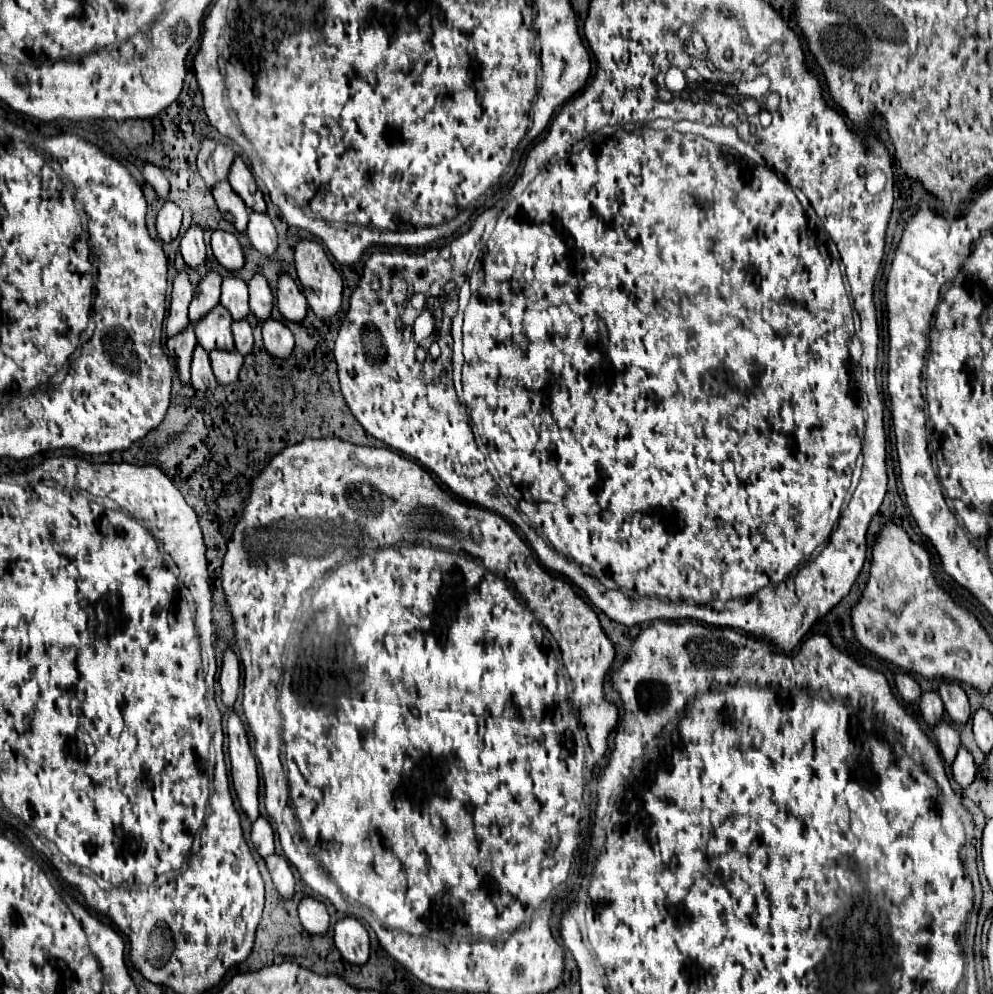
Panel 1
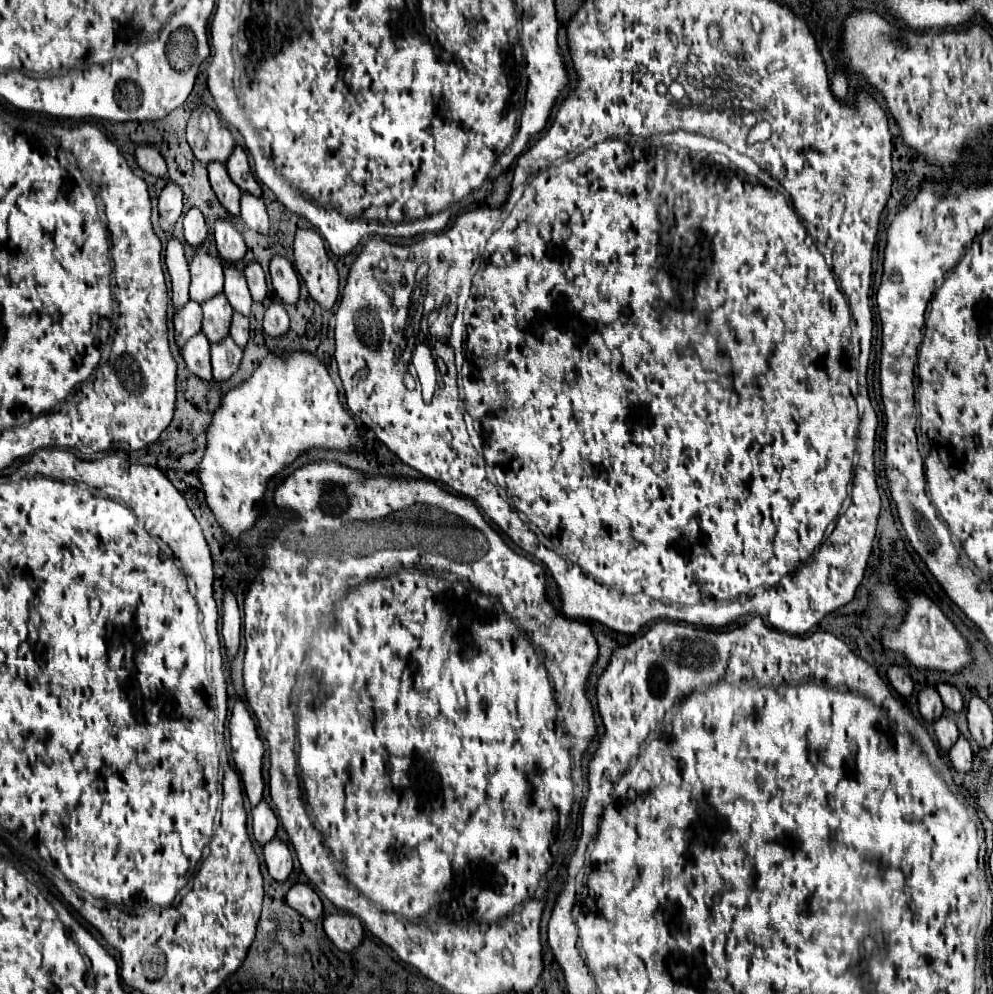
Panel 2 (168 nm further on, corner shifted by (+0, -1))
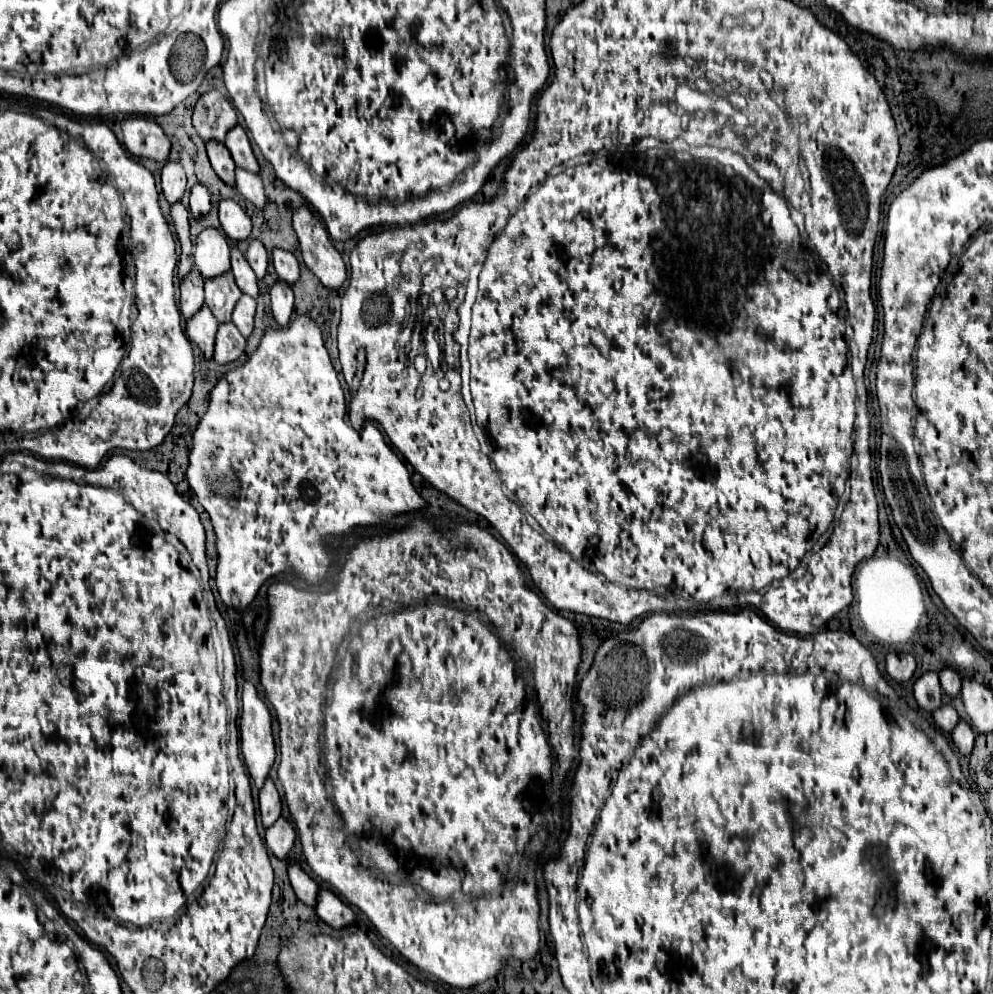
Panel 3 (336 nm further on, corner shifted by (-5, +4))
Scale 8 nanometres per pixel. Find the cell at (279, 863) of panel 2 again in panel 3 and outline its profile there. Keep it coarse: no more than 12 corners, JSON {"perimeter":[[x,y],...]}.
{"perimeter":[[277,819],[265,831],[265,843],[277,859],[287,859],[295,843],[289,821]]}

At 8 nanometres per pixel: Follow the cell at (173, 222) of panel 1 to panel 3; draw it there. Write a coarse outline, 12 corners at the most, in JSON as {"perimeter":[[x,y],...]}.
{"perimeter":[[167,161],[161,173],[165,199],[173,205],[185,193],[185,171]]}

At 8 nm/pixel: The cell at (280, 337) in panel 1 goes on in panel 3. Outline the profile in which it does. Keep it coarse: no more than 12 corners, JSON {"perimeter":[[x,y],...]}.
{"perimeter":[[285,281],[271,287],[273,319],[289,325],[293,291]]}

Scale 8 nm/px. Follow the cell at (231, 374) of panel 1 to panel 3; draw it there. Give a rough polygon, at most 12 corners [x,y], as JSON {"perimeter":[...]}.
{"perimeter":[[233,323],[219,325],[215,363],[233,363],[245,337]]}

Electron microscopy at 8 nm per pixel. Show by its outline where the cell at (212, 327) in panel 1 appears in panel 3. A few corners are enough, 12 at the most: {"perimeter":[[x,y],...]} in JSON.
{"perimeter":[[231,273],[205,281],[205,305],[231,321],[241,291]]}

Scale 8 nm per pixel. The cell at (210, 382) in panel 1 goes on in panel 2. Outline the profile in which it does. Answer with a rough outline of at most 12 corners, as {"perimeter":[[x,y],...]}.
{"perimeter":[[204,332],[192,336],[182,356],[192,374],[212,380],[210,342]]}

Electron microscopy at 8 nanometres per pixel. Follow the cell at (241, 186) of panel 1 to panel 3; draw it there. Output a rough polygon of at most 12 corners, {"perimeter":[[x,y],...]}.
{"perimeter":[[241,125],[227,133],[225,147],[239,169],[259,173],[249,137]]}

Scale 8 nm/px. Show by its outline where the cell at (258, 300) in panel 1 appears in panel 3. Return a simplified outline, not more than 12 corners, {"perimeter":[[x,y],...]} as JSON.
{"perimeter":[[251,241],[245,253],[257,279],[267,273],[267,251],[259,241]]}

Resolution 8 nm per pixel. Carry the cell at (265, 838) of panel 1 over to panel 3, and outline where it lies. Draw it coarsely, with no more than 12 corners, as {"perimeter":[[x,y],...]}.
{"perimeter":[[273,781],[259,791],[263,827],[281,817],[281,799]]}

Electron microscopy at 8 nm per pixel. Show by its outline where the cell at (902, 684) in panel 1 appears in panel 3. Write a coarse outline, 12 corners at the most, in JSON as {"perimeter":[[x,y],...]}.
{"perimeter":[[889,653],[887,673],[905,683],[915,673],[909,653]]}

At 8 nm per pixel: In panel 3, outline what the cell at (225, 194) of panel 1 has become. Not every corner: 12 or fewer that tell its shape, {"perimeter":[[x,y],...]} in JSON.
{"perimeter":[[209,143],[217,177],[235,187],[235,163],[223,143]]}

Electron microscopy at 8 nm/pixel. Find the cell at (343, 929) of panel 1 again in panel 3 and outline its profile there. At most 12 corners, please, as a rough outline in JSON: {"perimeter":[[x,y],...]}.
{"perimeter":[[321,889],[315,911],[333,929],[355,923],[353,909]]}

